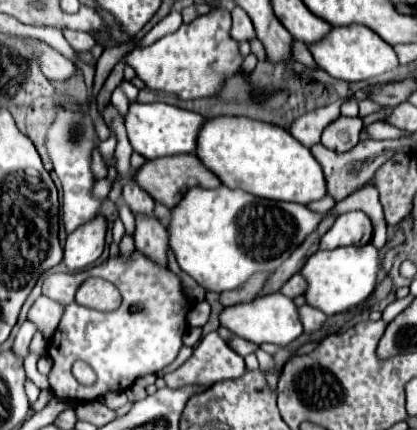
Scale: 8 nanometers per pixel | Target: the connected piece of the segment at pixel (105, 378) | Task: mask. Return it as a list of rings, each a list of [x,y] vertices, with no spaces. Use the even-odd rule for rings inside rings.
[[[135,251],[131,257],[119,255],[115,259],[107,259],[97,269],[47,275],[43,283],[43,295],[59,301],[65,307],[63,319],[49,343],[49,357],[53,359],[49,385],[57,399],[93,401],[107,391],[125,391],[137,377],[157,373],[171,365],[183,345],[181,337],[187,329],[185,319],[191,305],[183,295],[181,281],[175,273],[155,265],[145,255],[139,255],[139,251]],[[87,277],[103,277],[111,281],[121,291],[121,307],[111,313],[103,313],[77,305],[75,291]],[[77,359],[95,369],[95,385],[85,387],[73,377],[71,365]]]

